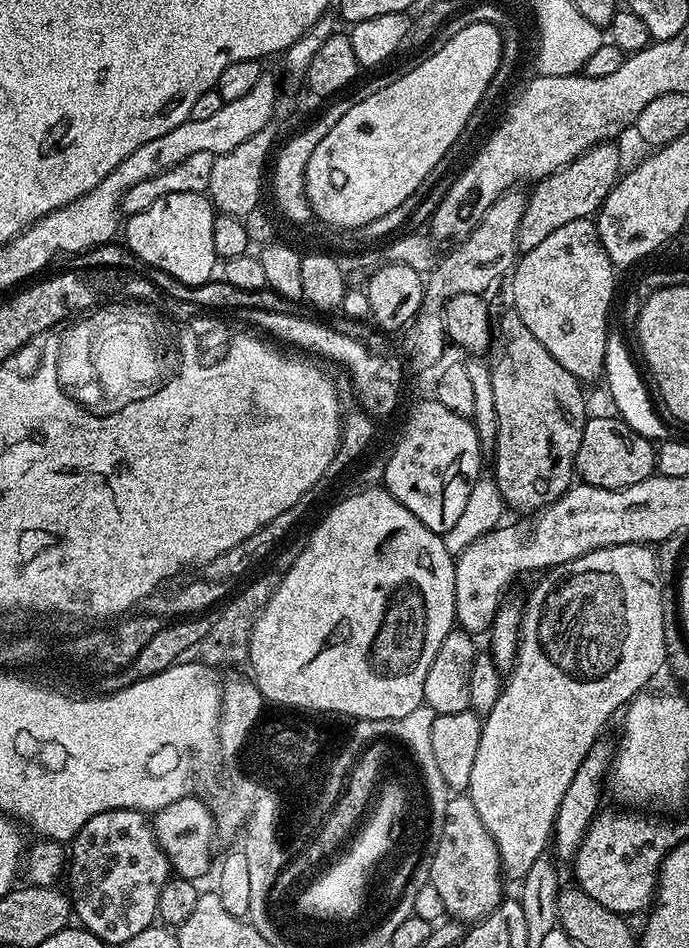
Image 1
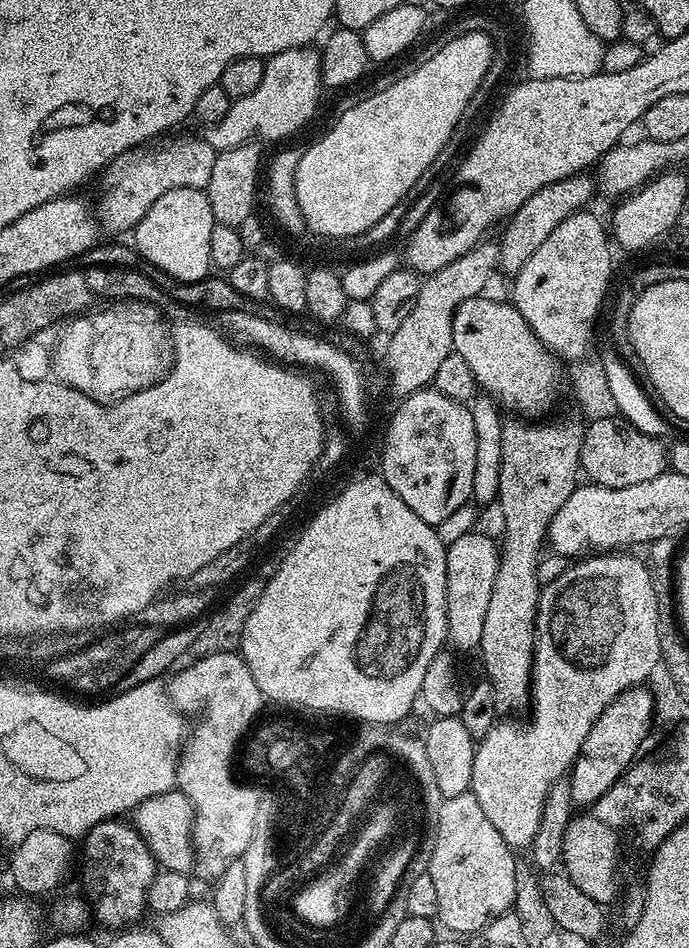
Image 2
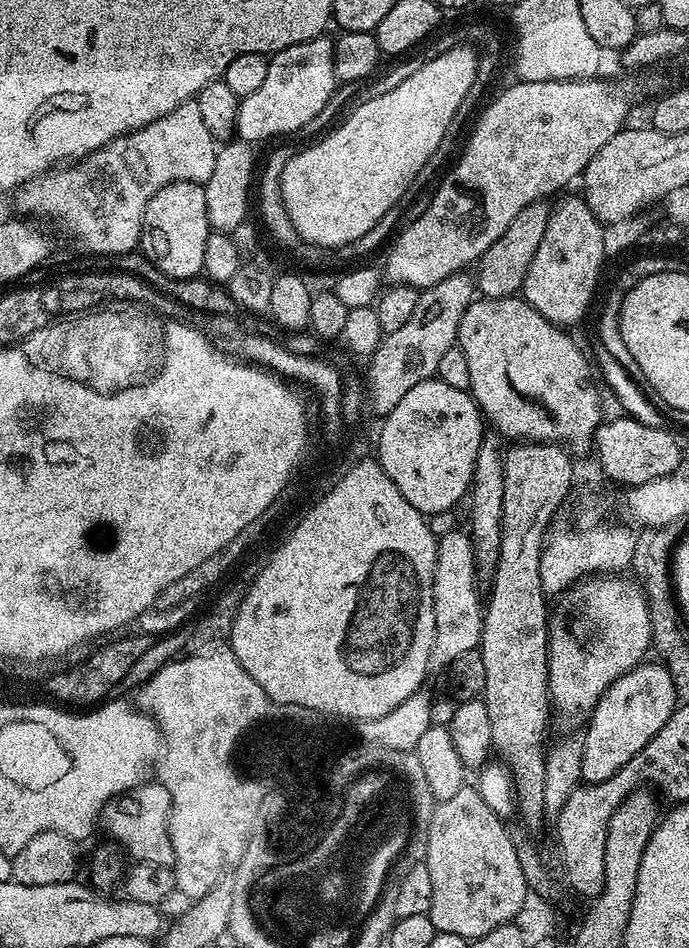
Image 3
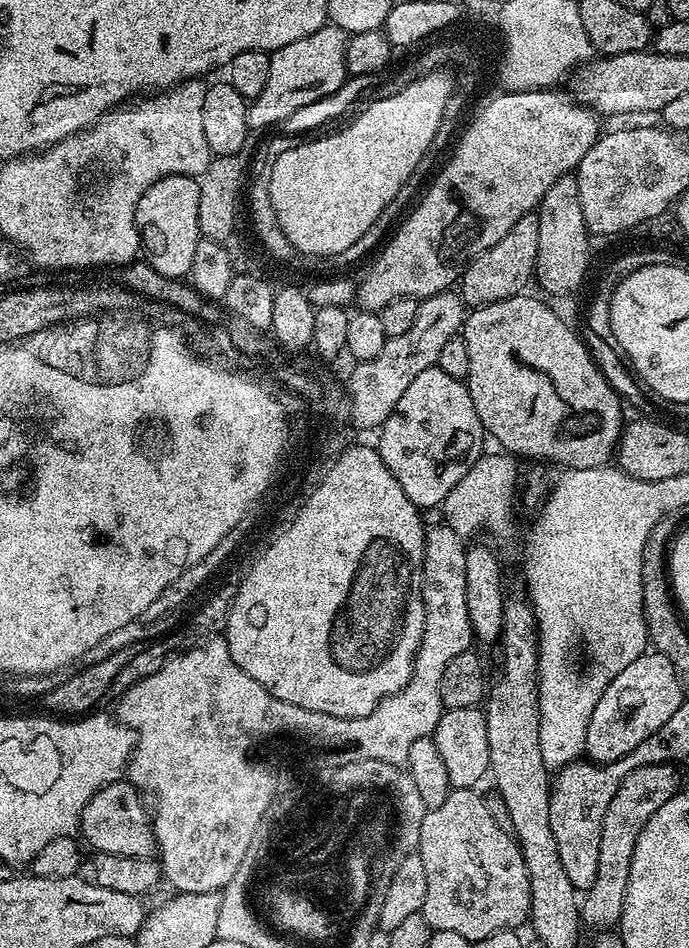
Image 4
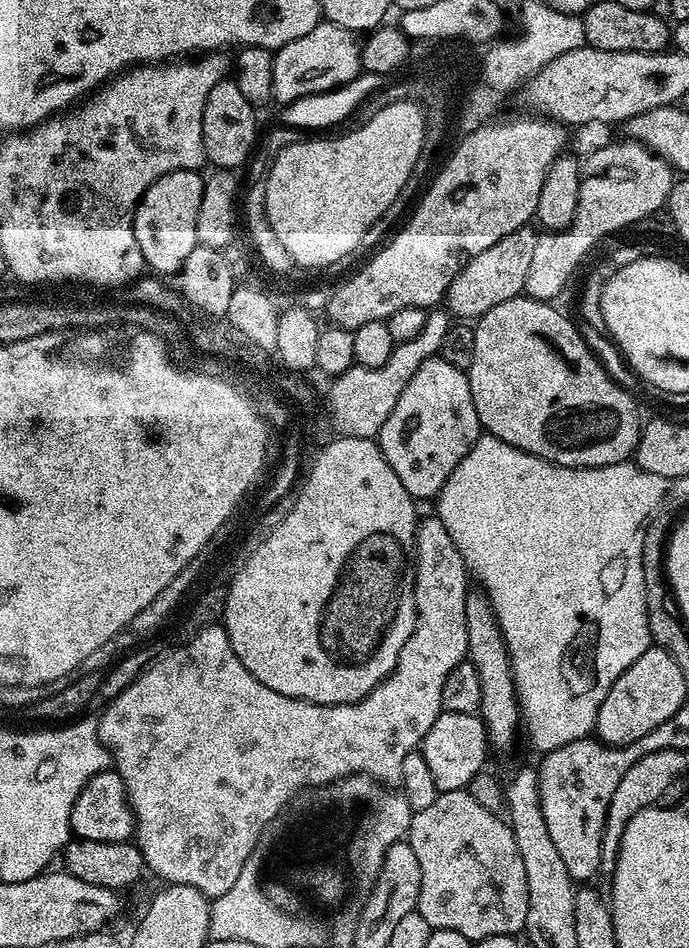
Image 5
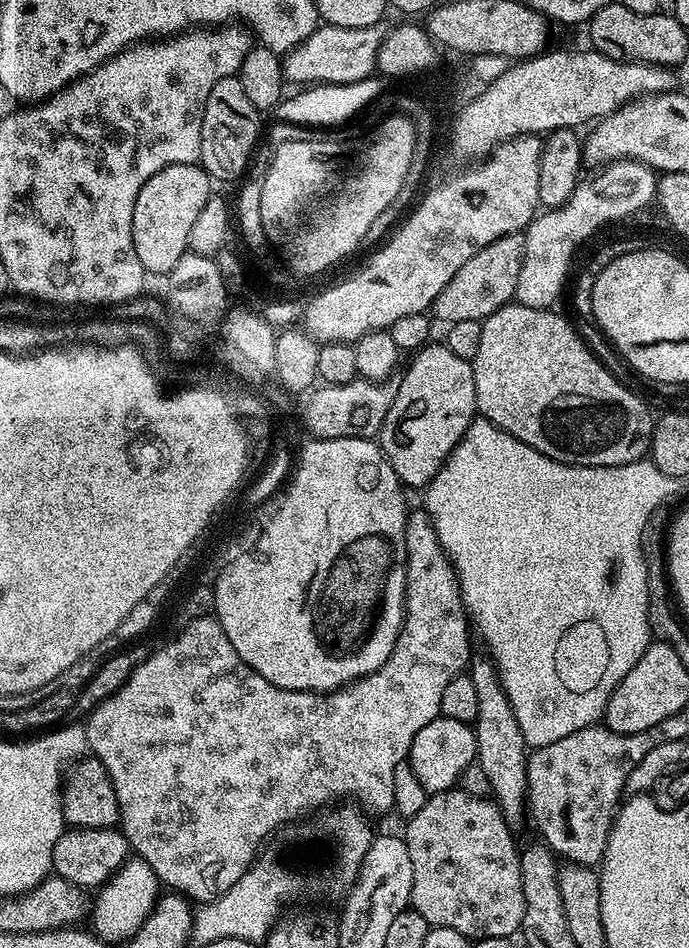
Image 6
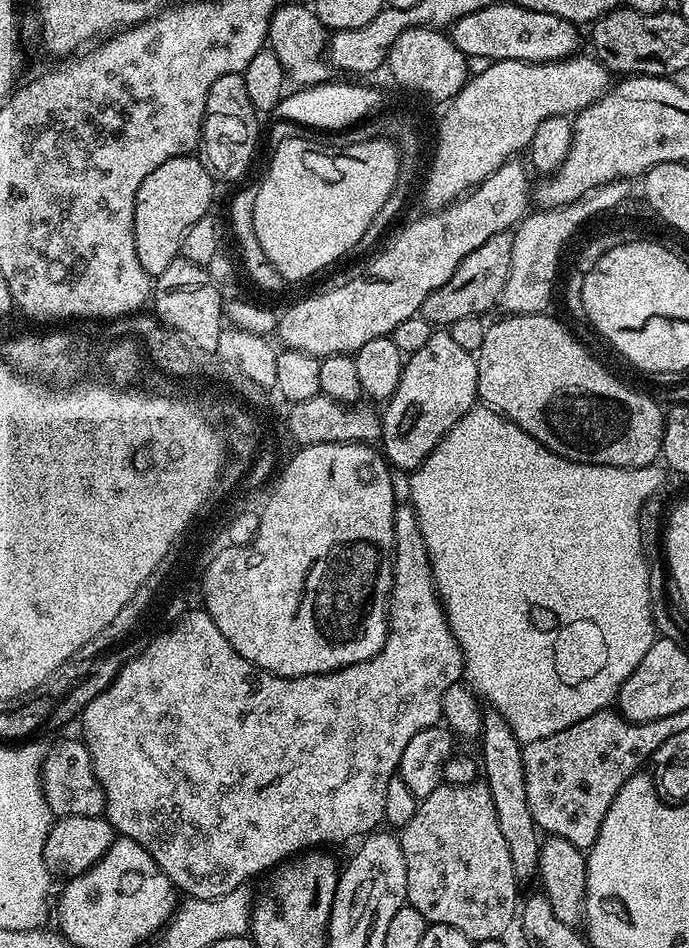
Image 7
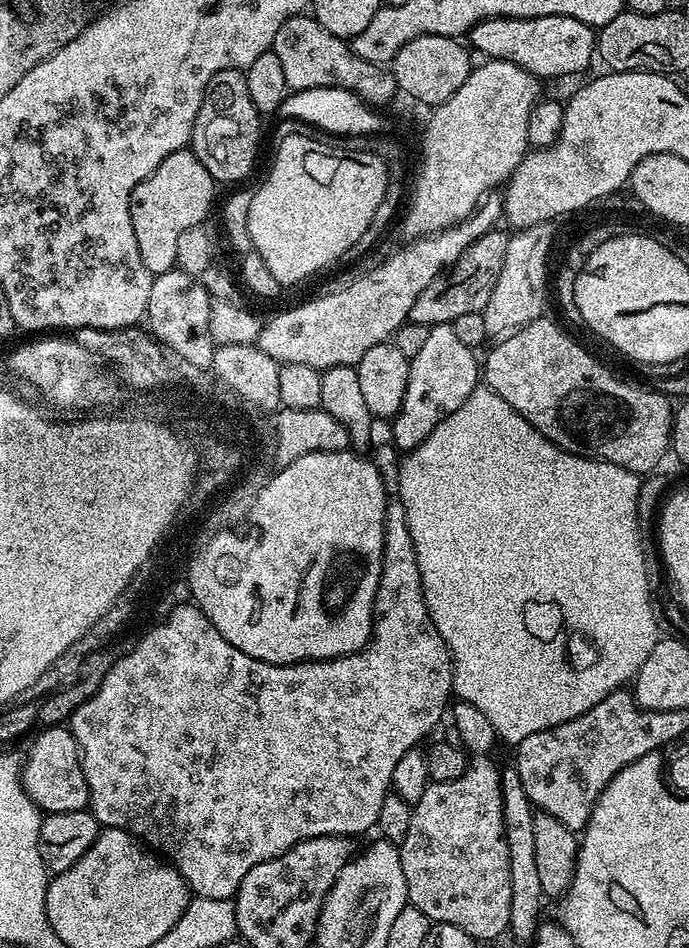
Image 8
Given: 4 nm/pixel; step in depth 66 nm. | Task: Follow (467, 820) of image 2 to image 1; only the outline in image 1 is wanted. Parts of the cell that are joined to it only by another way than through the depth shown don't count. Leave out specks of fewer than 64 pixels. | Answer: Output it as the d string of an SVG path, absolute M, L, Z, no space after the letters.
M456 794L449 799L444 825L440 831L442 832L442 838L439 839L434 864L430 867L430 880L434 890L438 890L438 895L442 898L444 911L456 922L484 920L500 905L502 899L502 893L500 893L502 869L494 838L490 838L486 826L482 826L482 818L478 818L478 810L474 810L474 802L468 795Z

